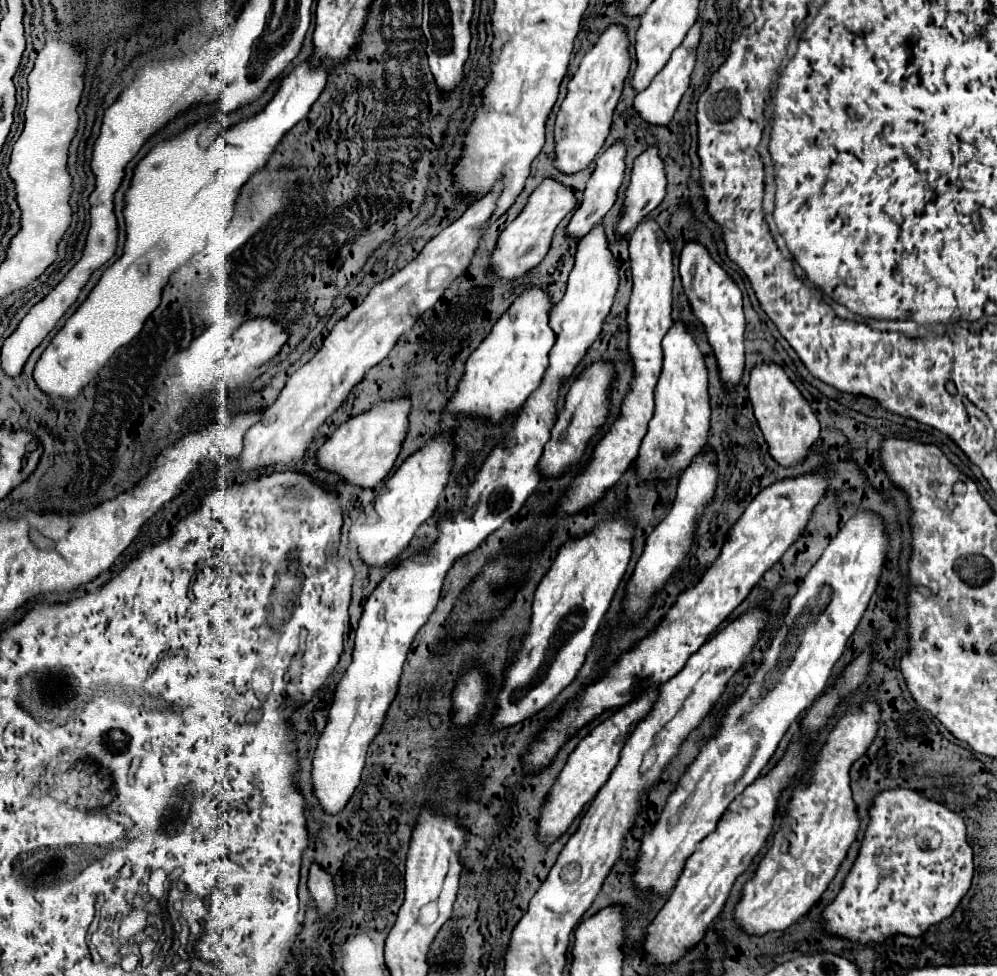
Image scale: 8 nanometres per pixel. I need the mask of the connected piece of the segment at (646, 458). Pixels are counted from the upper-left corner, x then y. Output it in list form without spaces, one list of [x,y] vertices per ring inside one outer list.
[[[674,321],[664,341],[664,363],[658,385],[654,389],[654,417],[648,423],[648,433],[642,439],[638,455],[638,473],[648,481],[650,477],[670,479],[686,469],[696,453],[706,445],[710,429],[708,403],[708,369],[704,355],[684,321]]]

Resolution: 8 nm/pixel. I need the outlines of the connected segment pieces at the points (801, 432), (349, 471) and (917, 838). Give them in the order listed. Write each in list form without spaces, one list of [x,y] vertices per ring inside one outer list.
[[[760,363],[752,367],[748,393],[754,407],[754,417],[764,433],[770,455],[784,467],[804,461],[808,449],[816,443],[820,435],[820,423],[812,413],[808,401],[786,375],[786,371],[778,363]]]
[[[396,399],[396,401],[378,403],[370,411],[348,419],[318,449],[316,465],[332,475],[338,475],[340,481],[360,489],[370,489],[380,485],[380,481],[388,477],[400,453],[400,445],[408,429],[408,411],[410,411],[410,401]]]
[[[884,791],[874,799],[870,809],[870,825],[866,829],[858,861],[848,873],[842,891],[824,909],[824,931],[860,943],[882,941],[896,933],[922,935],[930,925],[936,925],[954,913],[956,905],[970,889],[972,875],[972,847],[966,841],[966,825],[956,813],[936,801],[924,799],[916,791]]]

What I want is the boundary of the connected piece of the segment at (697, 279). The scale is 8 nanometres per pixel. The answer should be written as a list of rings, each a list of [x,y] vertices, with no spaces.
[[[688,241],[680,253],[680,277],[684,291],[690,299],[692,311],[704,325],[708,341],[714,349],[720,377],[728,385],[740,381],[744,369],[744,311],[742,311],[742,291],[736,281],[712,259],[706,245],[698,241]]]

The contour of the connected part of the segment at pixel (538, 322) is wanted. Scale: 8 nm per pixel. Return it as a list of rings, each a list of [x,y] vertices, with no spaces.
[[[538,285],[524,289],[514,299],[510,309],[496,321],[490,335],[480,343],[480,347],[468,359],[464,377],[458,383],[458,391],[448,401],[448,407],[446,407],[448,413],[474,413],[488,421],[502,421],[510,411],[516,411],[518,407],[524,405],[524,401],[530,397],[530,393],[538,389],[538,385],[544,377],[544,369],[548,369],[550,349],[556,345],[556,333],[550,327],[552,307],[554,307],[552,295],[544,287],[538,287]]]

